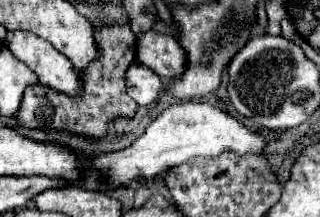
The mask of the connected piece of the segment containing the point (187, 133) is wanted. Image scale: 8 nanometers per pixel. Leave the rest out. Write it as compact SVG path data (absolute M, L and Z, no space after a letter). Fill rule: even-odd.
M180 102L180 104L168 106L146 128L146 132L132 142L132 146L112 154L100 154L92 162L96 162L100 170L108 170L108 174L112 174L112 186L108 186L108 190L114 190L120 184L126 184L140 176L146 176L146 178L156 176L158 172L178 166L182 162L188 162L192 158L214 158L214 156L220 156L222 152L236 152L240 156L264 154L266 146L278 140L280 140L278 132L270 132L268 136L264 136L262 132L252 132L234 114L222 108L216 108L204 102Z

